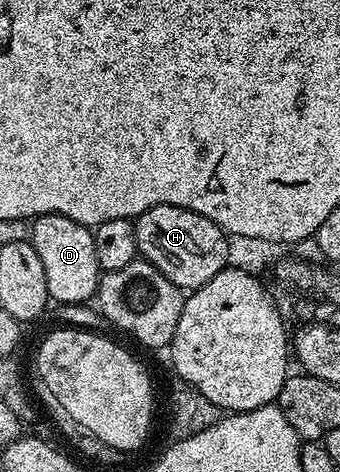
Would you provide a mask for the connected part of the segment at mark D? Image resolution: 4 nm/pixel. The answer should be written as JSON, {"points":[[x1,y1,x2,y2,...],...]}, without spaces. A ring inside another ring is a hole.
{"points":[[39,215,32,220,31,242,39,261,43,261,43,273,47,273,47,289,50,300,56,303,85,303,94,298,102,269,95,257,95,241,90,228,71,221,62,215]]}

